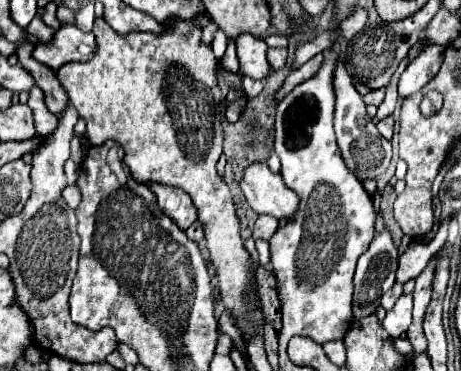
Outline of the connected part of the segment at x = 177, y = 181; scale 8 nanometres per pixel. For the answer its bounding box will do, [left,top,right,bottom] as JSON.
[56,19,262,343]

